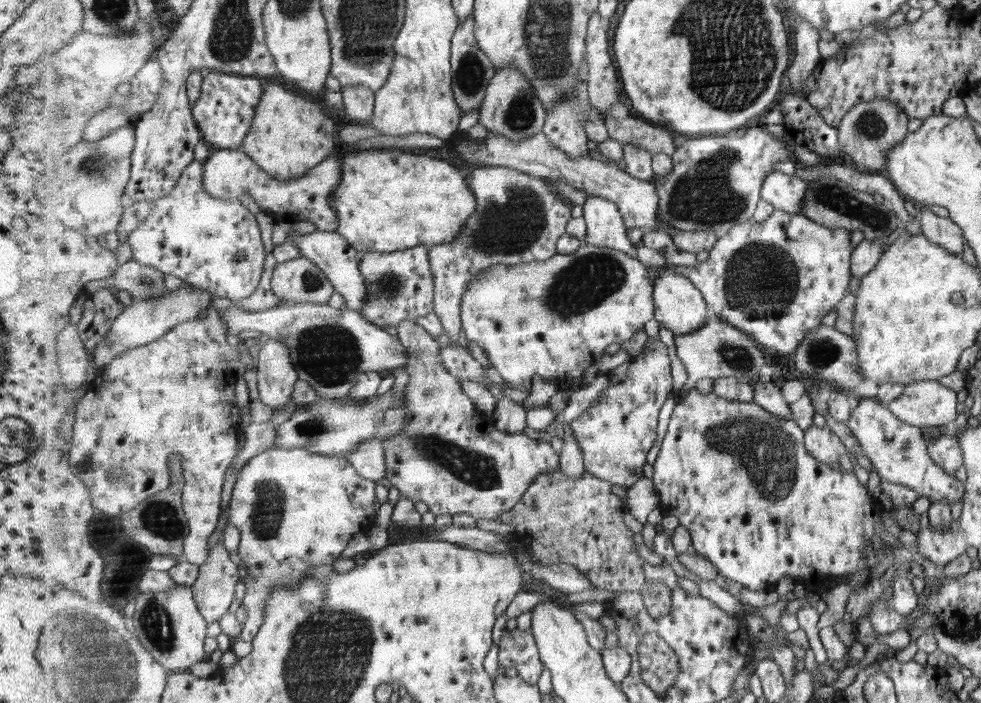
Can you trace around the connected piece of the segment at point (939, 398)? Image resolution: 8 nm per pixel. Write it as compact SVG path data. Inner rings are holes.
M936 380L904 385L901 394L887 404L887 409L904 424L917 427L947 426L955 420L955 392Z

